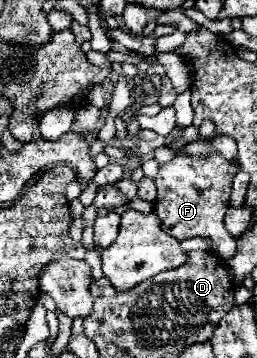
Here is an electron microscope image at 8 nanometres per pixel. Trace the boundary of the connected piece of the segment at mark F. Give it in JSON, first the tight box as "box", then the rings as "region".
{"box":[154,154,236,258],"region":[[[220,154],[208,158],[176,156],[172,162],[162,164],[156,176],[158,198],[154,204],[154,212],[160,218],[160,228],[176,240],[190,236],[210,238],[214,242],[214,250],[218,250],[222,258],[236,254],[236,240],[224,226],[224,214],[230,202],[230,184],[234,178],[228,174],[230,164],[232,160],[224,160]]]}

